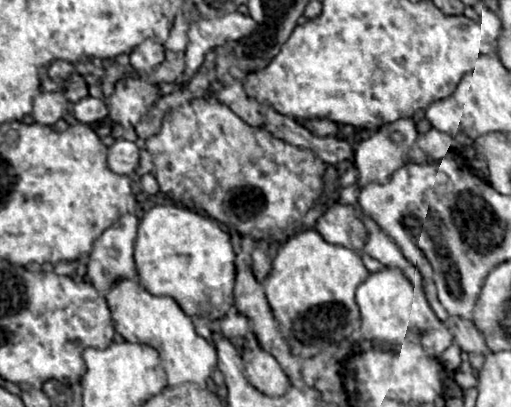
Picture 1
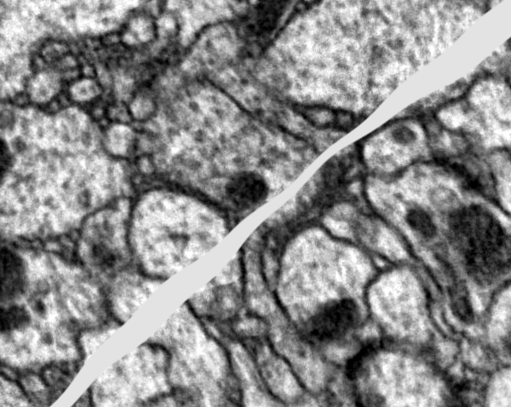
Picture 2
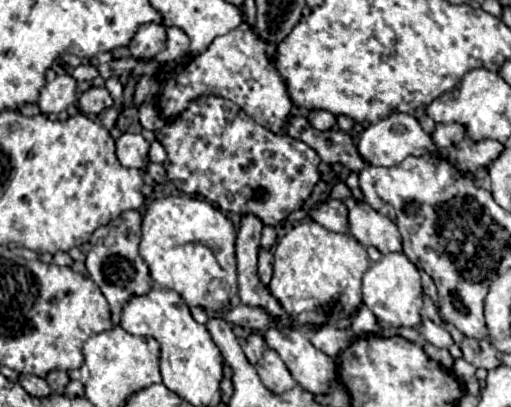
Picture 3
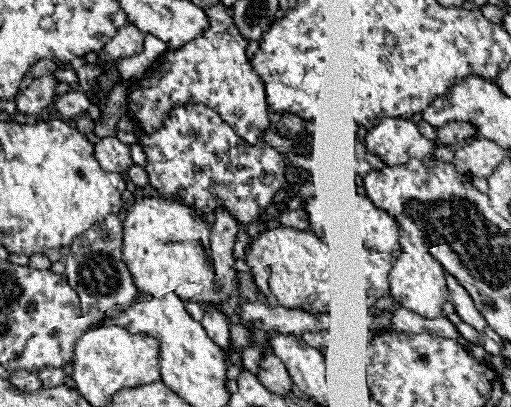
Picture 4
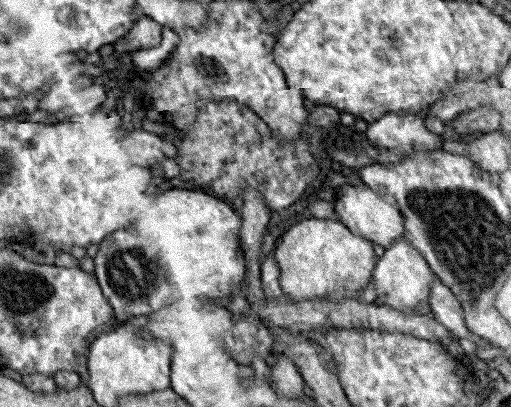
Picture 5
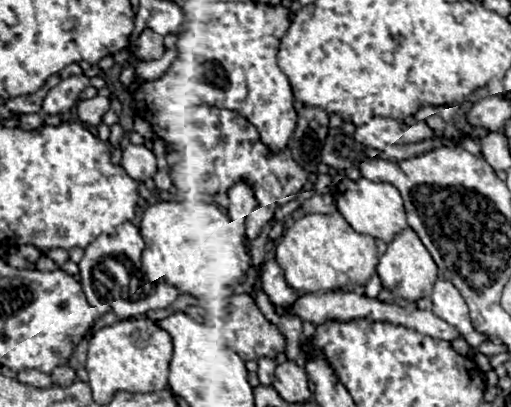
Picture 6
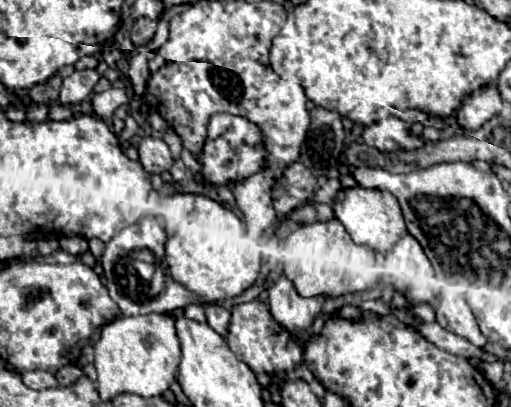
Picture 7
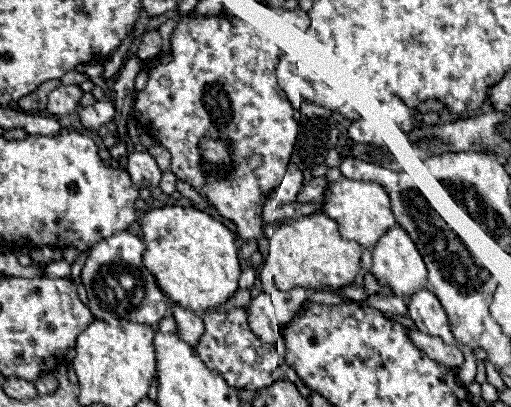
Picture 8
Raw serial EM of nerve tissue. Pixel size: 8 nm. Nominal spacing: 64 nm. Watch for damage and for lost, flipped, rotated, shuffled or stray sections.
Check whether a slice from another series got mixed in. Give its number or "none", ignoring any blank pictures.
none

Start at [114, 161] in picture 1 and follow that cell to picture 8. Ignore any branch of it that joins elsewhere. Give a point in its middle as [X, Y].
[143, 168]

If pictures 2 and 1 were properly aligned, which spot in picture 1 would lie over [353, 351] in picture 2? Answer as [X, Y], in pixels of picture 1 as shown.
[343, 350]

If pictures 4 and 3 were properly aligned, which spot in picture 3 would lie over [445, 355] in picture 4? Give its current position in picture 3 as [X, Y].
[413, 359]

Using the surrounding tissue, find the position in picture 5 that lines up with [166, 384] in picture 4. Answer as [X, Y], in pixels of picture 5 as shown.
[176, 390]

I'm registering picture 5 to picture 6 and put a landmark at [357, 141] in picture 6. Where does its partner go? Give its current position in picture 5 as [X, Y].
[368, 139]

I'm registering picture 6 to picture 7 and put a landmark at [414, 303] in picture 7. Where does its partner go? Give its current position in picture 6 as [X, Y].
[406, 291]

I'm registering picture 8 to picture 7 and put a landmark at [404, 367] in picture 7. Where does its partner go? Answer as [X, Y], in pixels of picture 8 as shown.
[381, 364]

